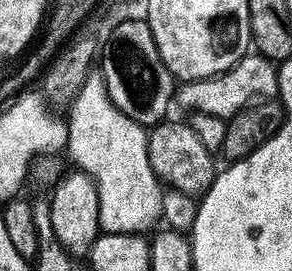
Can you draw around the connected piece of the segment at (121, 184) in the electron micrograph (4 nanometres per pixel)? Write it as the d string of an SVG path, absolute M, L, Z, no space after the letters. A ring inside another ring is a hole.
M91 77L84 81L84 89L68 108L68 141L65 154L75 168L91 175L100 197L100 228L105 233L128 233L137 235L146 233L155 226L154 222L162 219L163 184L158 174L152 169L152 161L148 161L148 131L141 123L132 121L110 100L106 83L100 77Z

